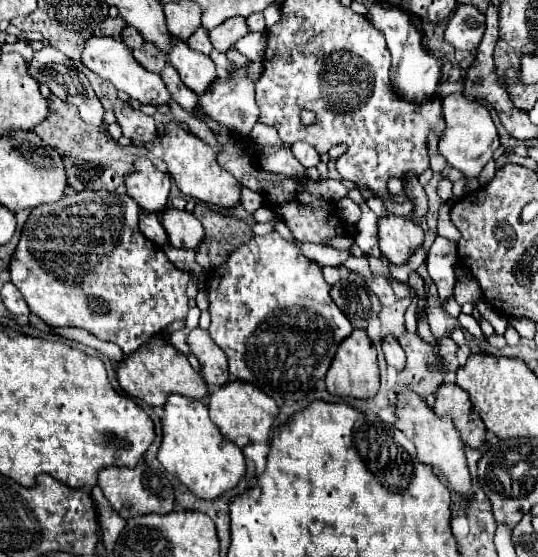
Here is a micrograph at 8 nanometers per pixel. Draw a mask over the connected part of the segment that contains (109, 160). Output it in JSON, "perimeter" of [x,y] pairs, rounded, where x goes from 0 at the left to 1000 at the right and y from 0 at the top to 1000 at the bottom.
{"perimeter":[[[91,176],[91,212],[72,223],[65,230],[69,244],[91,259],[95,266],[110,269],[113,280],[117,280],[117,291],[121,291],[121,302],[125,302],[125,323],[128,323],[128,334],[139,338],[143,345],[151,341],[217,341],[236,312],[243,312],[243,305],[251,305],[247,291],[251,284],[270,284],[273,280],[273,266],[266,262],[221,262],[217,251],[210,251],[203,244],[199,233],[177,233],[177,226],[162,226],[139,190],[110,180],[110,176]]]}

